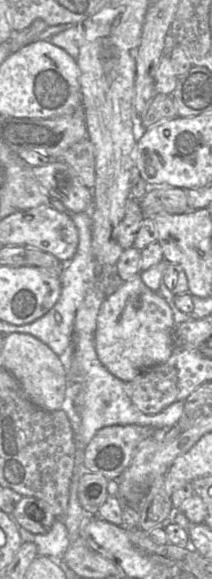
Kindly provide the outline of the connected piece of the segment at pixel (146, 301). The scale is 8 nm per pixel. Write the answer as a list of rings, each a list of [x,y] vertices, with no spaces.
[[[135,275],[111,295],[107,296],[98,313],[94,346],[99,361],[116,378],[123,382],[131,382],[142,371],[155,365],[165,363],[173,351],[173,329],[175,322],[170,306],[159,292],[149,289],[140,278]]]

